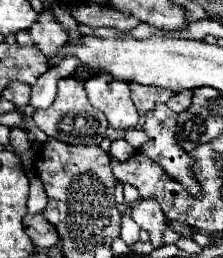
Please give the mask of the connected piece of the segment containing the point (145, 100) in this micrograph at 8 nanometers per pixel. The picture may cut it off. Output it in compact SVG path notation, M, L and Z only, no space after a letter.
M129 83L129 89L131 89L131 99L133 99L133 103L135 103L135 107L141 115L151 111L155 107L155 103L159 103L159 101L165 103L173 95L167 89L143 87L143 85L137 85L137 83Z

